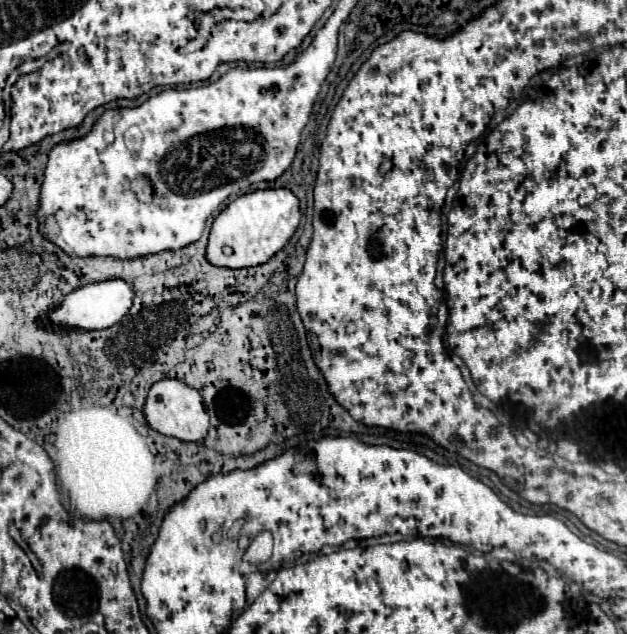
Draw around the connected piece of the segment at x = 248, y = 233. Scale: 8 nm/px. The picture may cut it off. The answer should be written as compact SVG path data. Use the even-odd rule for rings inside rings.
M266 189L266 191L246 193L234 199L214 219L206 247L208 263L228 269L256 267L260 263L266 263L290 241L298 223L300 223L300 209L298 209L298 199L294 197L292 191Z

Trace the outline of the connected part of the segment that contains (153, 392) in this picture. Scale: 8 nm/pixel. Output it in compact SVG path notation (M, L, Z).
M162 379L150 387L144 403L144 415L154 431L186 443L204 441L208 435L208 413L204 409L200 393L178 379Z

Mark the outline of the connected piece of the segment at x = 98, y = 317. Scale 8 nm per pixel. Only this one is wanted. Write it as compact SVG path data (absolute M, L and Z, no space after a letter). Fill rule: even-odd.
M110 279L110 281L100 281L100 283L90 283L84 287L74 289L68 293L60 305L56 305L52 311L46 313L46 317L38 319L38 327L42 329L54 329L54 331L98 331L98 329L108 329L116 325L130 309L132 305L132 289L126 281L122 279Z

